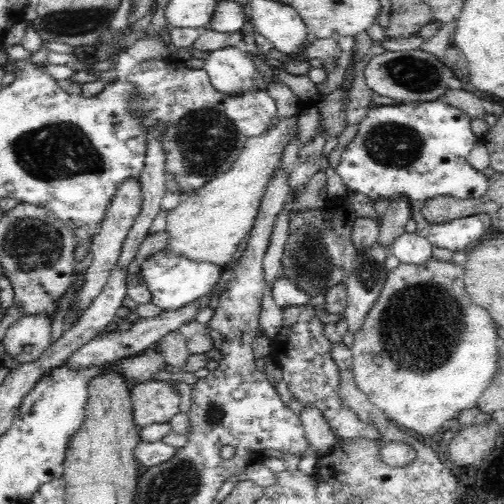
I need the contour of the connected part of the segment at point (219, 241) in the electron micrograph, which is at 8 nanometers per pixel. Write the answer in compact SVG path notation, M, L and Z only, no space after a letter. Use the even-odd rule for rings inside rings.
M299 114L284 118L262 133L249 138L228 172L214 177L193 194L181 198L178 206L167 212L168 240L165 250L192 262L206 262L223 268L234 262L233 253L246 238L257 217L266 183L279 165L286 143L298 135Z

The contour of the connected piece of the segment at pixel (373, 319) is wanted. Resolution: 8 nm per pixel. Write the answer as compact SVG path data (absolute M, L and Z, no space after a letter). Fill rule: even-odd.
M432 258L432 260L428 260L428 262L422 262L422 264L401 263L389 271L377 301L364 317L364 322L361 324L361 327L353 334L354 340L349 346L349 349L353 356L351 367L353 368L356 384L370 399L370 402L381 411L384 411L391 422L398 427L404 428L416 436L418 436L418 434L422 434L422 436L440 434L443 431L442 428L444 428L445 423L457 418L457 414L460 411L477 406L479 398L491 384L494 375L497 373L497 360L501 341L498 333L496 333L497 327L494 324L495 322L488 310L474 304L471 296L467 293L465 268L462 265L454 264L452 261L440 262L440 260L436 258Z

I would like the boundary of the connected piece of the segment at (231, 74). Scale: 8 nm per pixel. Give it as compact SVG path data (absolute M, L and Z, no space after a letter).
M230 46L228 48L220 48L210 52L210 56L205 61L206 64L203 69L210 77L210 83L214 86L214 90L219 93L237 95L248 89L264 90L265 78L262 78L262 75L259 74L253 60L249 58L242 47Z

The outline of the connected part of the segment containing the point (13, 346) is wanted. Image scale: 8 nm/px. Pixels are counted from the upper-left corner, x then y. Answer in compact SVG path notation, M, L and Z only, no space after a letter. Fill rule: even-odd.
M47 314L22 316L6 330L3 347L20 364L38 360L53 343L51 328L52 318Z

